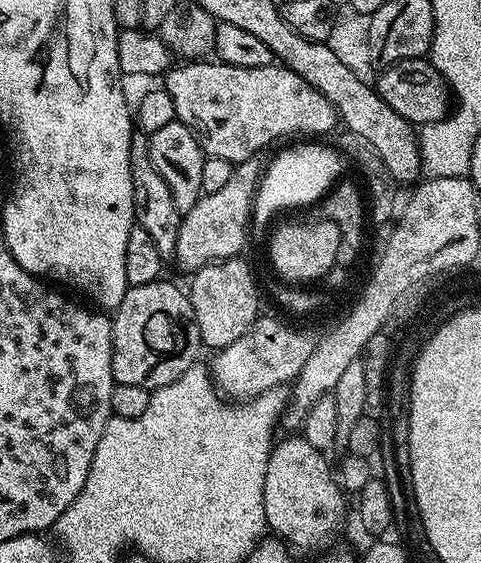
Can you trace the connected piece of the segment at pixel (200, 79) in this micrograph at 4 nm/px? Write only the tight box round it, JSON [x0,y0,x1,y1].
[163,59,335,162]

